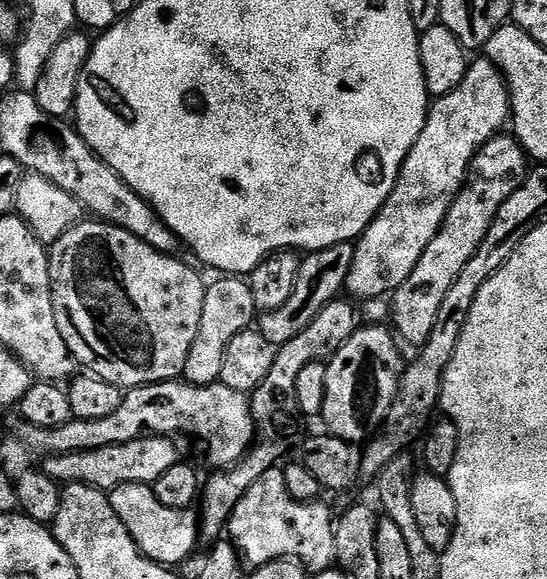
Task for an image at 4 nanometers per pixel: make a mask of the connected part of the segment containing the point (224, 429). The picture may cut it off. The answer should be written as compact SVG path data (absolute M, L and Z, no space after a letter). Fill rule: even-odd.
M184 379L160 381L154 385L140 385L138 389L128 390L122 396L119 407L115 407L115 411L111 411L111 415L107 415L103 419L87 419L86 421L70 419L67 423L54 429L35 427L29 425L24 419L18 420L17 425L18 439L31 452L38 453L39 456L45 457L44 459L127 443L146 435L173 437L178 435L177 433L186 433L189 437L198 437L205 444L205 453L209 456L210 463L214 465L212 467L214 470L220 471L229 468L230 465L240 465L245 460L245 454L249 452L255 440L253 413L249 409L249 397L220 383L216 385L190 385Z

